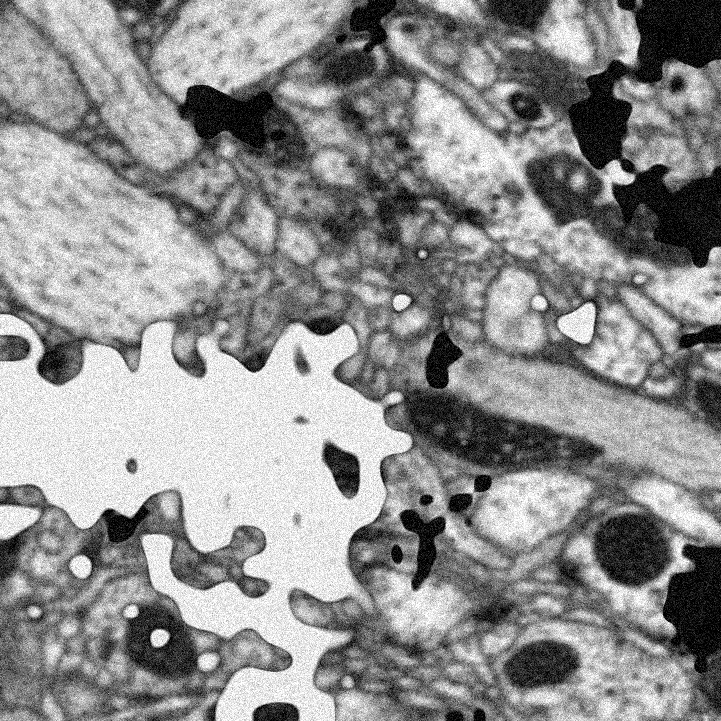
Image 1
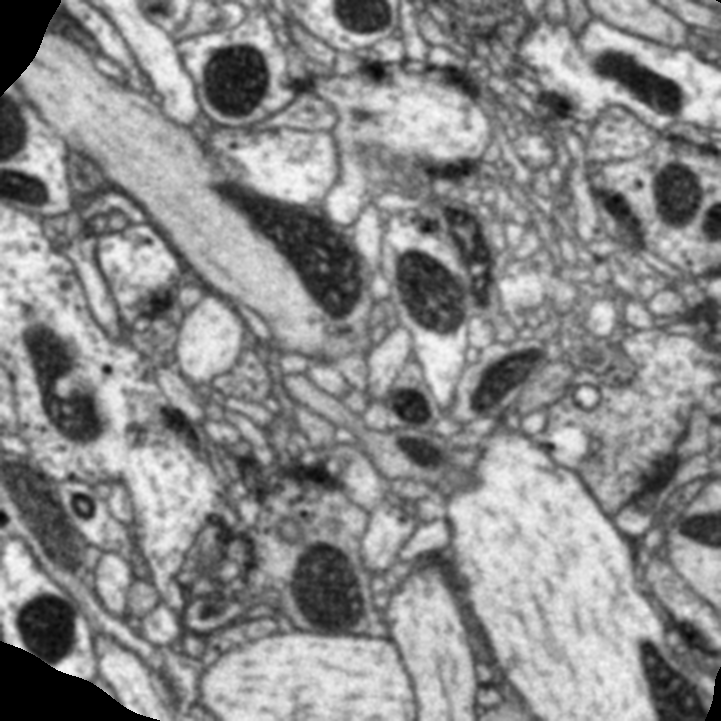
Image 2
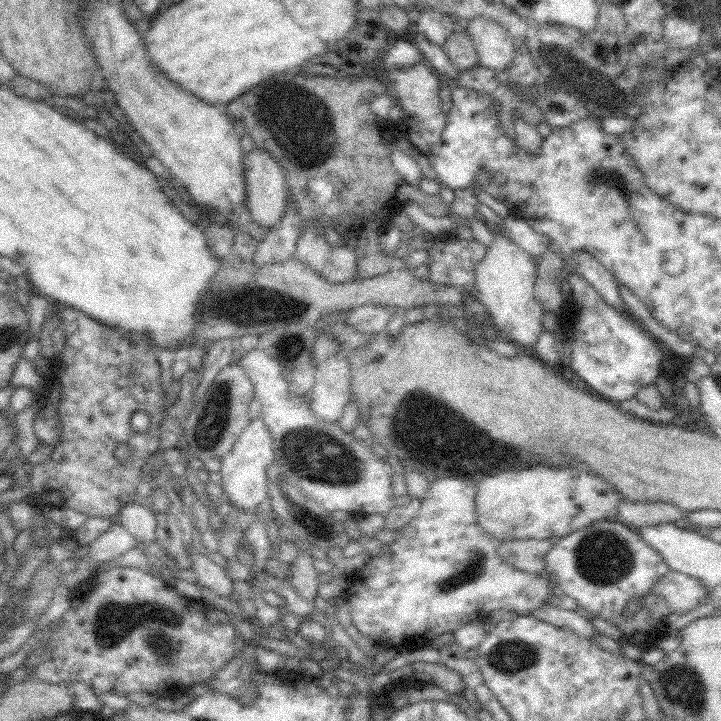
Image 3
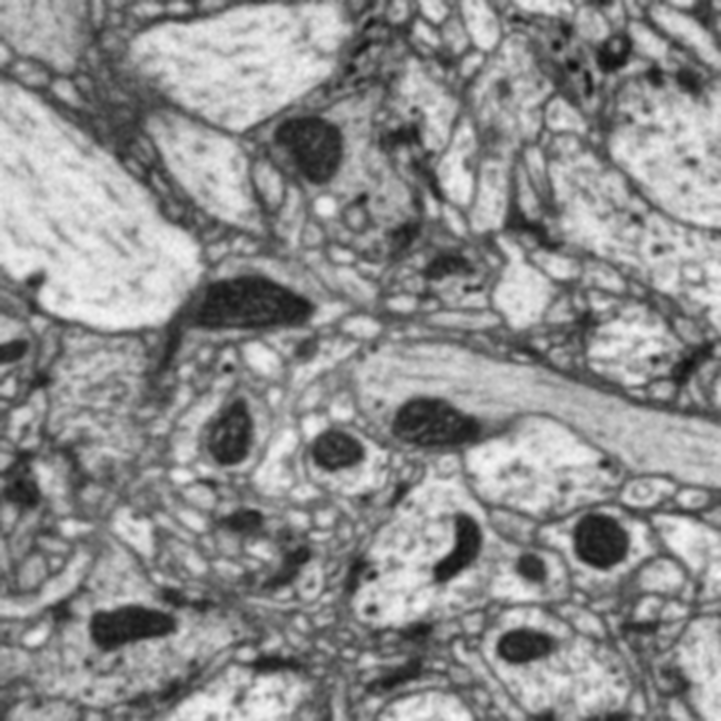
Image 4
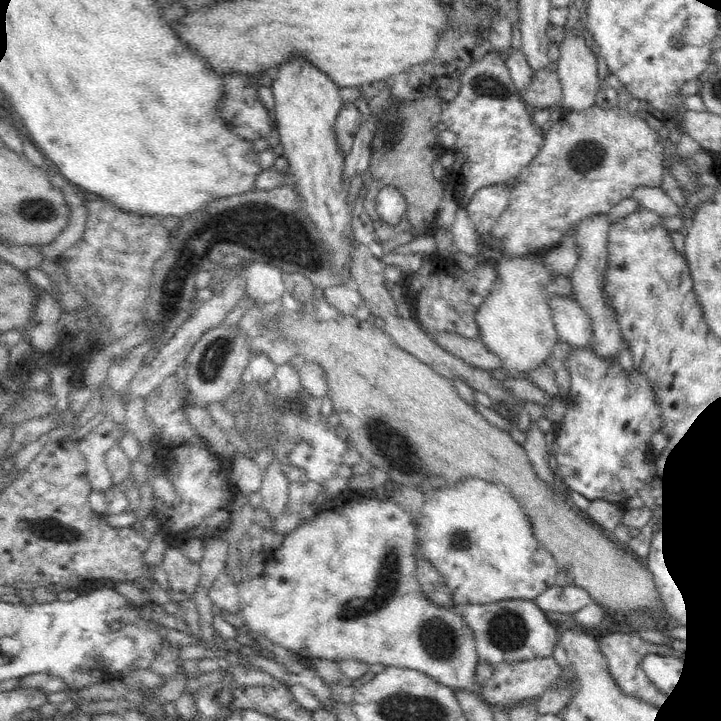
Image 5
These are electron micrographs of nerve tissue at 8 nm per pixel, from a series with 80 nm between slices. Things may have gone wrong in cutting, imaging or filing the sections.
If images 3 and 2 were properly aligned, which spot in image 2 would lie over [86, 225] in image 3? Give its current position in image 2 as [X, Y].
[558, 594]

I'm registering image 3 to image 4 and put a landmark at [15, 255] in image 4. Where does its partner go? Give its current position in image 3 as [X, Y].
[1, 229]

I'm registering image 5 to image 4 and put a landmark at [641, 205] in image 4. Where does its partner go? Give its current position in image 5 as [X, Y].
[693, 297]

